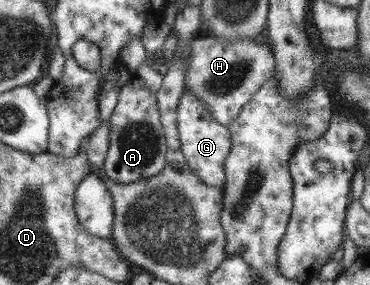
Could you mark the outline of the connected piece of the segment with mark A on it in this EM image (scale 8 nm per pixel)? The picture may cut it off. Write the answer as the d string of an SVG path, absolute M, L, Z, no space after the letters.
M143 62L131 73L130 81L121 89L118 103L109 117L109 149L102 166L109 179L117 180L119 183L133 183L157 174L167 163L168 149L156 97L161 87L162 75Z

